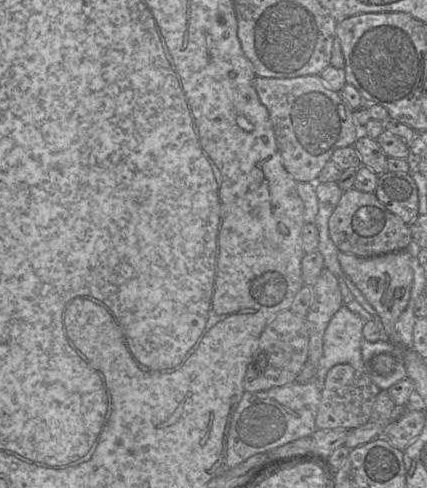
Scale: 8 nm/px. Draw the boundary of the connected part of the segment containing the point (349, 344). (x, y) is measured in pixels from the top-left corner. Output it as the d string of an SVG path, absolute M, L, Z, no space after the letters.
M342 305L330 320L323 338L323 354L316 367L316 383L323 389L328 371L337 364L349 364L366 371L361 343L365 321Z

